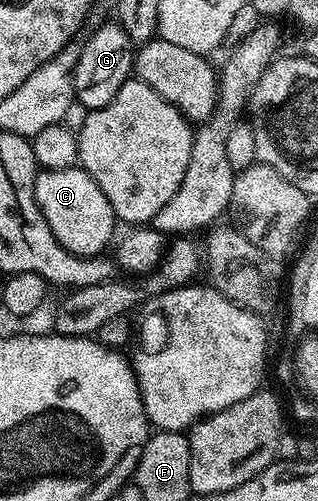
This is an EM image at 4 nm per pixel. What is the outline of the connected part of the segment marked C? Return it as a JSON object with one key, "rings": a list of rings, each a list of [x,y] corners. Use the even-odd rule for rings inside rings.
{"rings":[[[78,165],[60,170],[40,169],[35,176],[35,199],[45,216],[47,227],[71,254],[92,258],[95,254],[103,254],[107,245],[112,245],[117,227],[113,208],[109,200],[105,200],[105,192],[101,192],[98,184]]]}

